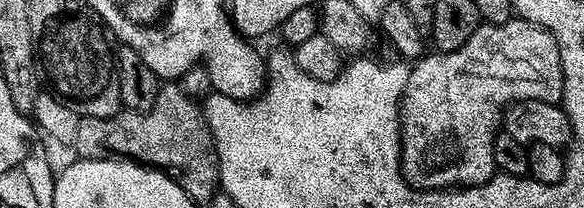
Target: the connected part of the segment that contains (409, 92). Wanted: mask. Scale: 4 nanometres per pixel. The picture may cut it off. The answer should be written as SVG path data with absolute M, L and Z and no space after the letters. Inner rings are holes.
M519 20L502 28L479 26L462 48L428 52L415 59L408 72L404 99L400 102L400 170L416 190L450 190L484 183L484 146L476 146L476 66L480 66L488 78L496 78L496 94L508 98L511 103L533 98L556 104L564 97L558 44L550 32L530 28Z

